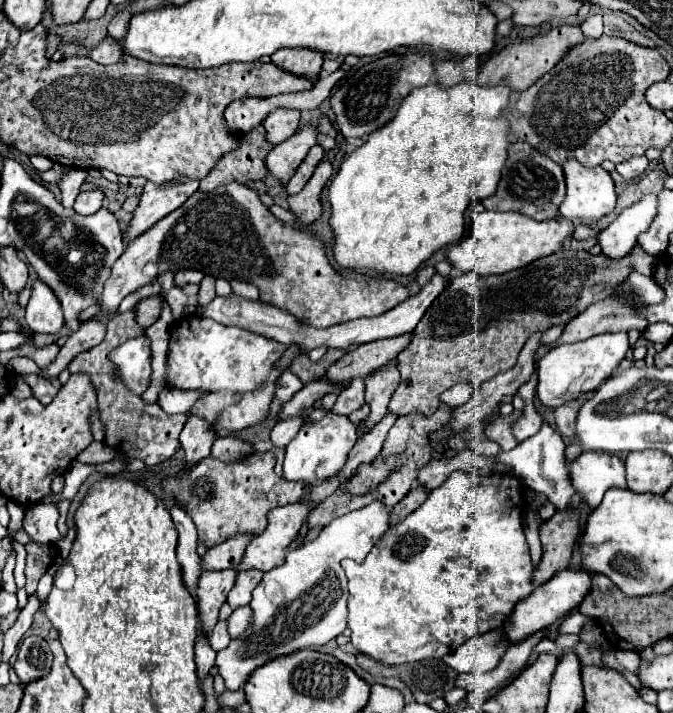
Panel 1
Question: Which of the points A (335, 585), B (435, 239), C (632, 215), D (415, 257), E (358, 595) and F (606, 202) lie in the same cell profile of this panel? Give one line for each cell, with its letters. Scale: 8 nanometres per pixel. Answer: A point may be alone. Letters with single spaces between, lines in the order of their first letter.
A
B D
C
E
F

